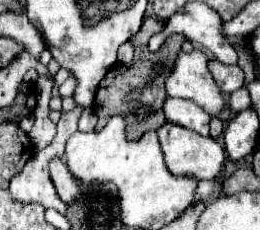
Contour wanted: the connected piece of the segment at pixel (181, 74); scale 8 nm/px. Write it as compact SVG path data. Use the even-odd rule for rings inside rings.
M201 50L181 52L177 66L165 82L171 98L185 98L199 104L209 116L219 116L225 106L225 96L217 88L213 76L207 70L207 56Z

